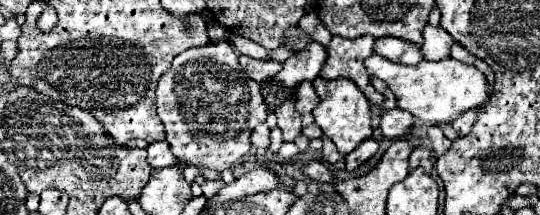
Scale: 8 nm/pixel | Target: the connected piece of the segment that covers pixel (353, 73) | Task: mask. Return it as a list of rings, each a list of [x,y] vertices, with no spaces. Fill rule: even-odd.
[[[362,35],[356,39],[344,39],[344,37],[332,37],[328,45],[328,59],[320,71],[324,79],[350,79],[354,81],[362,93],[368,97],[370,105],[382,105],[384,95],[378,93],[370,85],[368,71],[364,67],[364,59],[374,53],[374,37]]]

